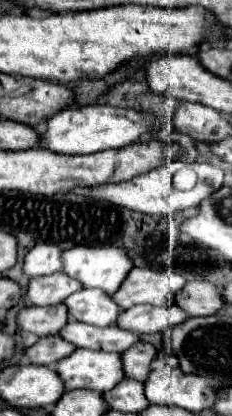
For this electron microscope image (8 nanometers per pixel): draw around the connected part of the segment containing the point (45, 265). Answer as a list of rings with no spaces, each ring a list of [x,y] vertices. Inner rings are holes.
[[[37,244],[27,252],[23,260],[23,272],[29,278],[55,274],[59,270],[61,270],[61,250],[55,244]]]

